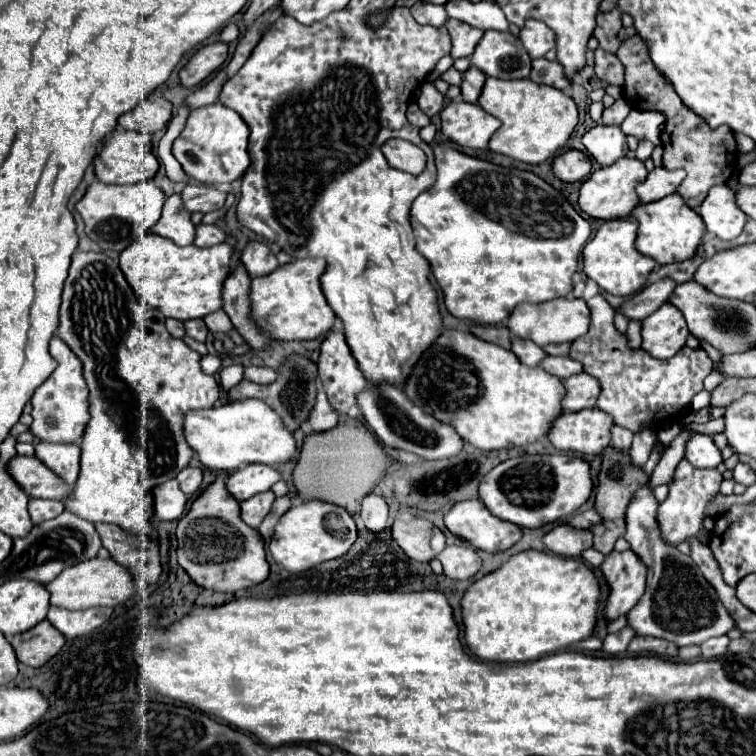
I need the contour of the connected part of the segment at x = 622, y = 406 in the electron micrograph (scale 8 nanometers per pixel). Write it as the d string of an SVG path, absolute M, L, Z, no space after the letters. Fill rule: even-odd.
M602 295L586 303L592 317L590 329L572 343L570 357L580 361L584 371L600 381L602 393L596 407L610 413L616 425L640 433L648 425L672 420L704 389L704 377L714 369L714 363L702 347L682 347L672 359L654 359L644 349L632 349L628 345L628 337L614 327L614 309Z

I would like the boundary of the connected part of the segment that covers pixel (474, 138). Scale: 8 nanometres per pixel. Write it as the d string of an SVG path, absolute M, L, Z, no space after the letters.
M450 101L442 109L442 133L464 147L486 149L500 121L486 113L480 105L466 101Z

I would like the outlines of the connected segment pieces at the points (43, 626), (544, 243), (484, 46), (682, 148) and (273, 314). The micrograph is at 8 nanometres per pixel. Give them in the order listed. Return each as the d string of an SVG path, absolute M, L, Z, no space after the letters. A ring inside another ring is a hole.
M40 621L30 633L22 633L22 637L12 639L12 647L16 651L18 661L30 667L42 667L50 661L64 645L62 633L58 633L48 621Z
M434 147L436 153L436 169L438 169L438 177L436 183L420 193L416 197L416 201L412 203L410 209L410 221L412 221L412 229L414 229L414 237L416 237L416 249L420 255L424 255L432 267L432 273L438 281L438 285L444 291L444 303L446 309L464 321L472 321L478 325L500 325L506 321L506 317L512 313L512 309L520 303L544 303L550 299L558 299L558 297L568 297L572 293L572 275L578 269L578 259L580 253L590 237L590 223L586 219L582 219L576 209L570 205L570 201L556 191L552 185L548 185L546 181L542 181L538 175L530 173L530 171L520 171L520 169L506 169L488 161L480 161L474 157L468 157L456 149L448 149L448 147Z
M486 31L470 61L496 79L524 79L532 71L530 55L510 31Z
M640 35L628 37L618 49L618 59L626 67L626 85L624 97L630 107L640 111L662 111L666 115L666 123L662 129L662 147L664 147L664 167L666 169L684 169L688 175L678 187L678 195L686 201L688 207L698 207L706 199L706 193L714 185L724 185L732 177L736 169L736 139L734 131L726 125L712 129L706 119L698 117L690 107L682 103L678 93L672 89L672 83L652 65L654 61L648 55L648 45Z
M298 259L278 267L274 273L252 281L252 311L266 335L278 341L306 341L328 333L334 325L334 311L326 303L320 277L326 269L324 259Z

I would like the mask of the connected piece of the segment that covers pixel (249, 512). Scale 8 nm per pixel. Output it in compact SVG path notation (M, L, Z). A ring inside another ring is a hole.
M264 491L264 493L258 493L258 495L242 501L240 509L242 509L244 523L256 529L262 523L262 519L270 513L274 499L276 499L276 495L272 491Z

